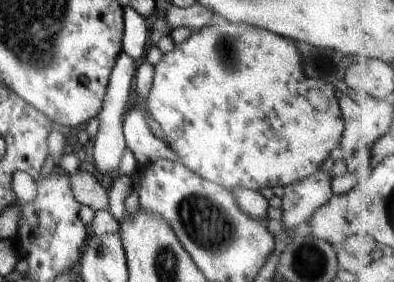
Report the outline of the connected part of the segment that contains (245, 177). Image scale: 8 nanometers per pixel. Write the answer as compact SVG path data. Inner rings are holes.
M218 20L209 27L193 32L187 40L175 44L175 49L162 56L161 61L154 67L155 77L151 84L150 92L145 101L147 111L159 124L164 135L164 142L178 157L180 164L187 168L195 177L214 183L226 190L233 191L237 188L259 191L262 188L275 188L278 186L289 187L295 182L300 182L320 169L321 164L330 156L331 150L339 144L341 136L345 133L344 119L338 104L340 88L327 84L321 78L309 78L304 74L302 54L292 44L291 40L271 33L266 29L253 27L244 23L231 23ZM321 94L319 106L325 108L323 112L315 110L306 96Z

